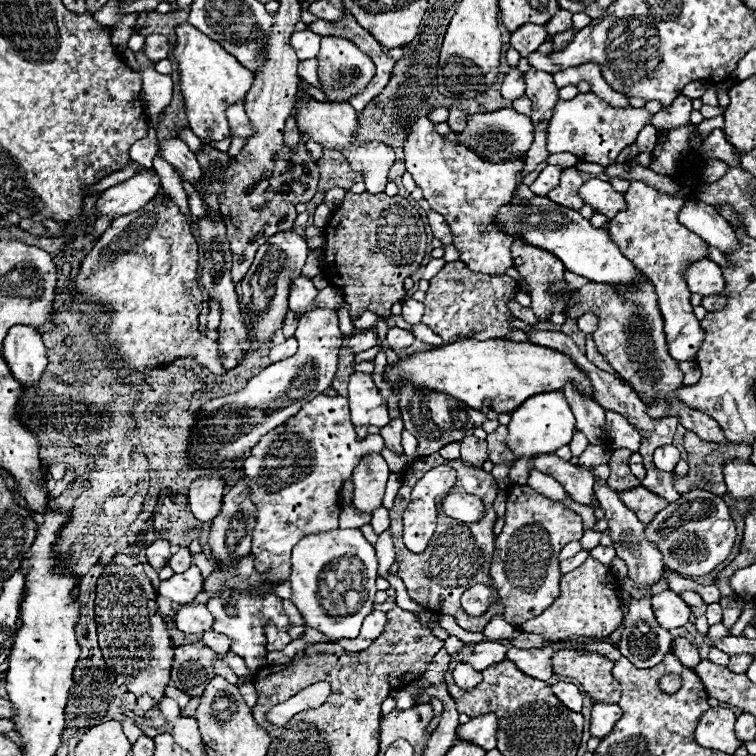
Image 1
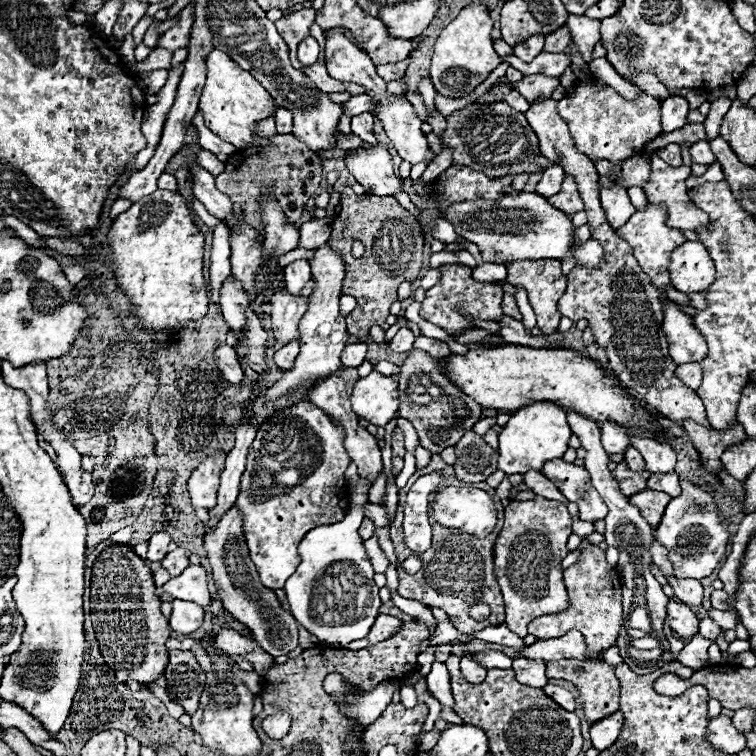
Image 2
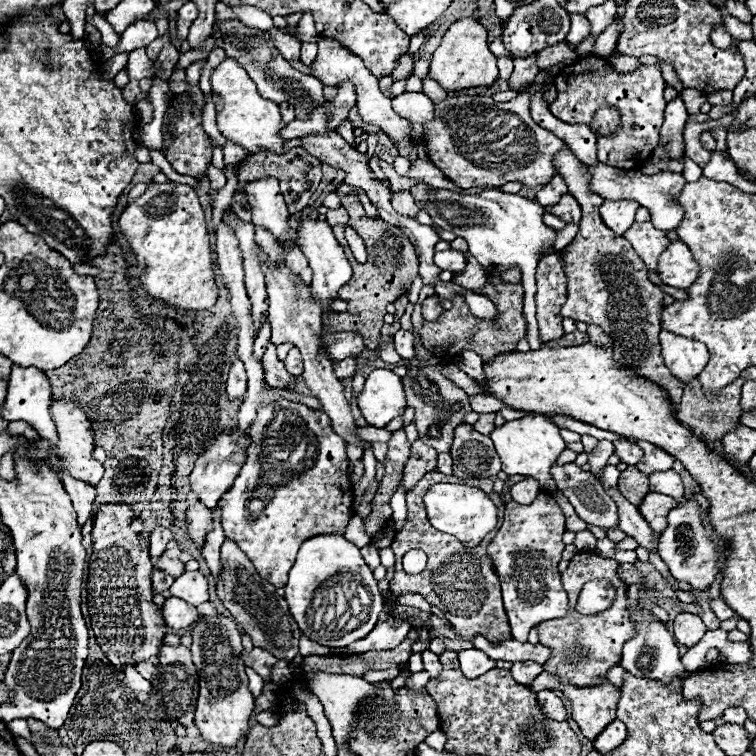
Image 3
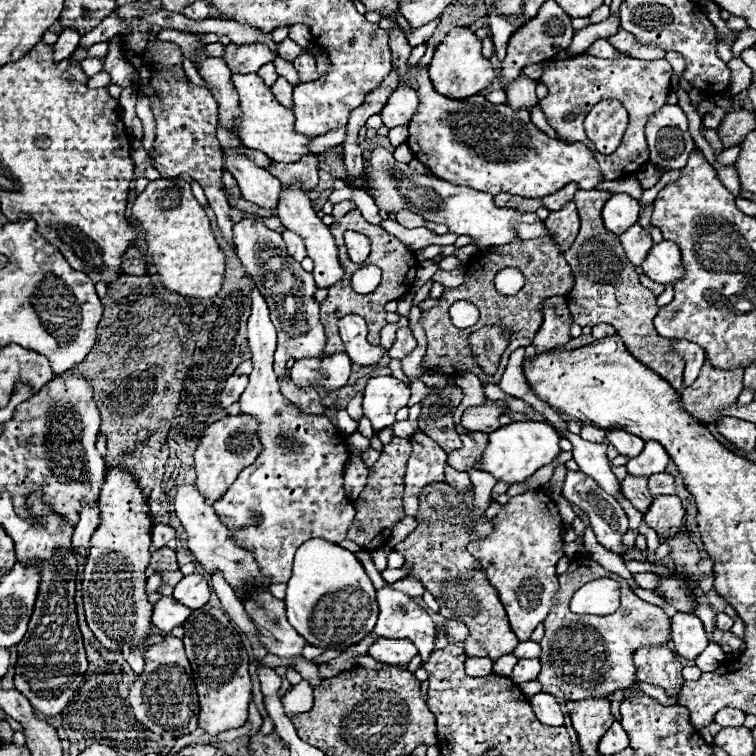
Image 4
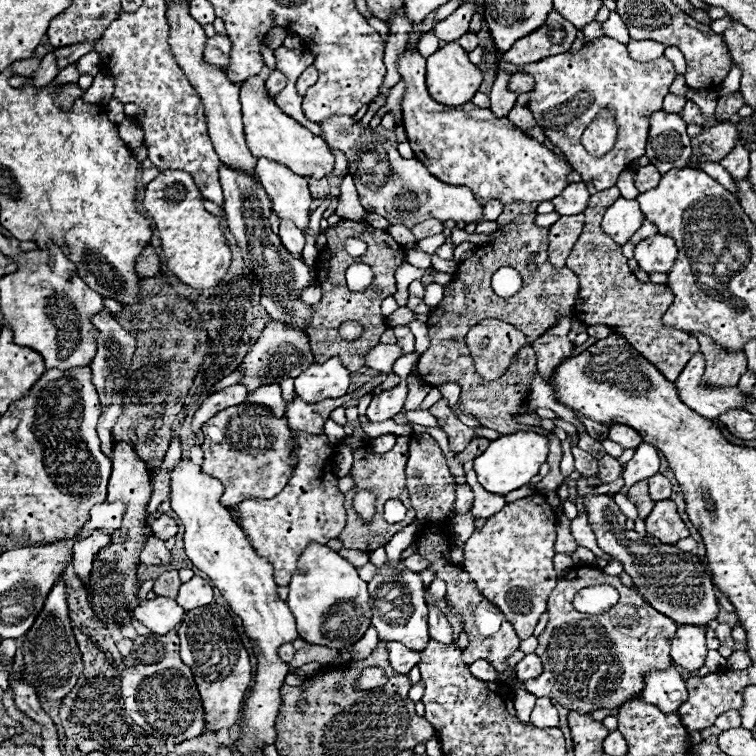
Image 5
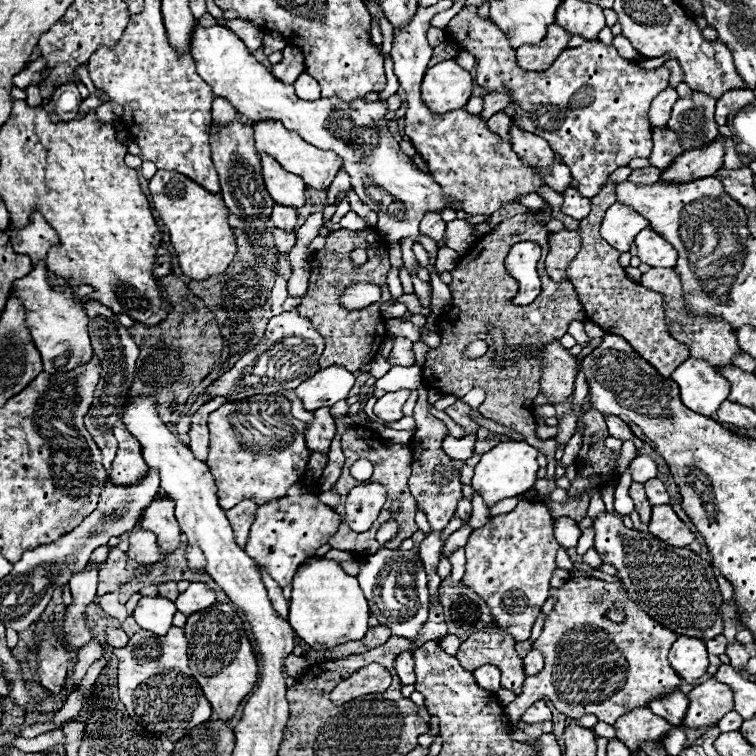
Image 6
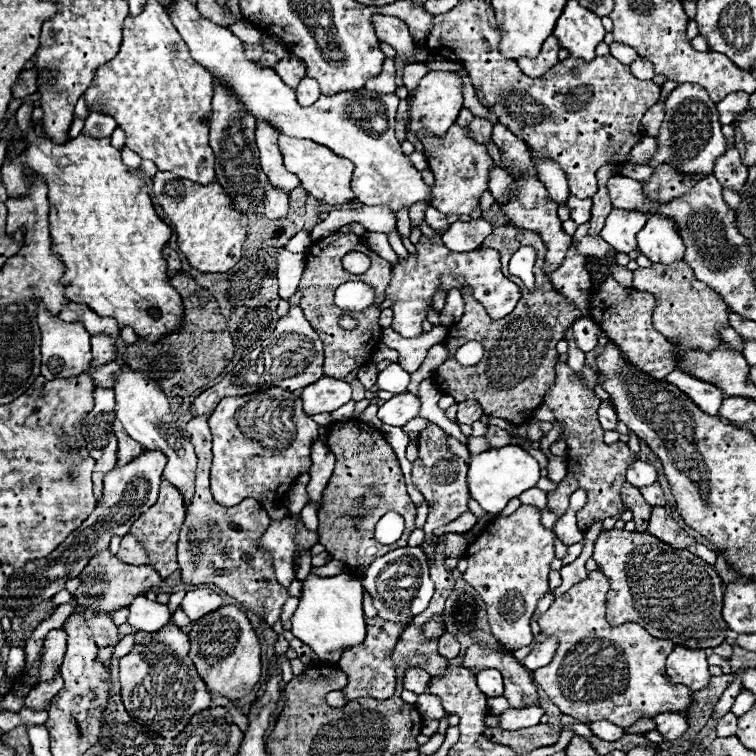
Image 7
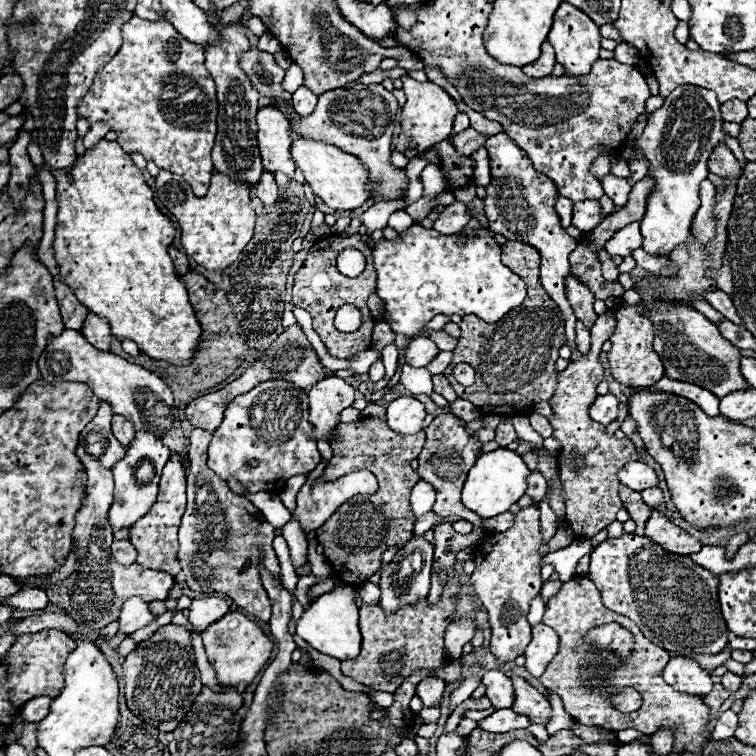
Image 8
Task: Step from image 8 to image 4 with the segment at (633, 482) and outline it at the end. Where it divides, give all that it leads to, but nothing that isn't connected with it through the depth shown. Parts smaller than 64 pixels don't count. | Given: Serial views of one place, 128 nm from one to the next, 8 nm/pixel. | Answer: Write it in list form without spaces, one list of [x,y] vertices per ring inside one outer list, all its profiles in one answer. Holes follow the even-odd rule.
[[[648,440],[642,454],[628,460],[626,468],[628,468],[628,474],[632,474],[632,476],[650,476],[650,474],[658,474],[658,472],[666,470],[668,462],[670,462],[670,456],[662,448],[662,444]],[[621,492],[618,494],[617,498],[619,499],[619,504],[628,516],[629,528],[637,531],[641,521],[643,520],[643,514],[636,510],[631,502],[627,500]]]

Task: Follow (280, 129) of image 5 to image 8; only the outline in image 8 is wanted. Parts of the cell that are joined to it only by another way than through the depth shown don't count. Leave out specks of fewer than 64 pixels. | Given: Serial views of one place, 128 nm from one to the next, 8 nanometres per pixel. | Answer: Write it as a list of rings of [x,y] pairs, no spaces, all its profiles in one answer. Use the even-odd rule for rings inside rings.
[[[294,140],[290,146],[290,156],[292,156],[292,162],[304,172],[304,178],[310,184],[312,192],[318,198],[322,198],[322,202],[328,208],[354,210],[370,198],[364,190],[364,184],[368,182],[366,168],[352,154],[346,154],[330,144],[316,142],[316,140]]]

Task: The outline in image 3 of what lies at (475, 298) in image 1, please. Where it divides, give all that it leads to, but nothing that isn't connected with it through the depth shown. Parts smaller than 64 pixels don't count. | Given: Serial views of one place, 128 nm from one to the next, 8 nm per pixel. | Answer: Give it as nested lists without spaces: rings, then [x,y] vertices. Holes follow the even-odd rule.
[[[432,294],[432,296],[428,296],[428,298],[422,302],[422,316],[424,316],[428,322],[436,322],[442,314],[444,314],[444,308],[442,308],[440,302],[438,302],[438,294]]]

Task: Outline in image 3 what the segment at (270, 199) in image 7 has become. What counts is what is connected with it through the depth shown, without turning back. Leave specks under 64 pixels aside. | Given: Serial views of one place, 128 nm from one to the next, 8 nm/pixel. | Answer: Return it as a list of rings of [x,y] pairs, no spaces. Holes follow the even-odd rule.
[[[292,248],[292,250],[288,252],[288,256],[286,256],[286,268],[288,268],[294,276],[298,276],[302,270],[308,268],[308,260],[306,260],[306,256],[304,256],[298,248]]]

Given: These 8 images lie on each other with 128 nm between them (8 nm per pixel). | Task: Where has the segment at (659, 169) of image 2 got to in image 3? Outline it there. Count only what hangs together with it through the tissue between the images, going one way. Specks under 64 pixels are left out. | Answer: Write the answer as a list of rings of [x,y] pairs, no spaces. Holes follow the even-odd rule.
[[[606,164],[588,166],[588,170],[592,174],[590,186],[596,190],[596,194],[600,194],[602,198],[608,198],[608,200],[624,200],[624,198],[636,200],[638,204],[642,204],[644,208],[650,210],[652,224],[658,230],[676,230],[680,226],[680,222],[684,220],[684,208],[678,204],[678,196],[682,192],[682,188],[686,186],[686,180],[682,174],[666,170],[666,172],[646,176],[640,170],[618,170],[618,168],[610,168]]]

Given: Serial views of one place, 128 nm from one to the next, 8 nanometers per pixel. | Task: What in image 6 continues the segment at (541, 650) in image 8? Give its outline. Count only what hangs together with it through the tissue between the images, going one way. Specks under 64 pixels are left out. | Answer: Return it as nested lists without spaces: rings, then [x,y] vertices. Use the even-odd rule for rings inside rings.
[[[530,650],[526,656],[524,656],[524,670],[526,670],[526,676],[534,676],[534,674],[538,674],[540,670],[542,670],[542,666],[544,666],[544,658],[542,658],[542,654],[538,652],[538,650]]]

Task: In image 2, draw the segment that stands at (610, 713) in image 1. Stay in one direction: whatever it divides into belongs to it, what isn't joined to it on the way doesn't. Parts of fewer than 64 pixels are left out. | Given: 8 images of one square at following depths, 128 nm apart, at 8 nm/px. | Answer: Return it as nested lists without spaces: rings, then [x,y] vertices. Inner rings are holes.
[[[614,712],[598,722],[594,722],[590,726],[590,738],[592,738],[592,746],[598,750],[606,750],[606,746],[612,746],[620,734],[620,728],[624,724],[624,716],[622,712]]]

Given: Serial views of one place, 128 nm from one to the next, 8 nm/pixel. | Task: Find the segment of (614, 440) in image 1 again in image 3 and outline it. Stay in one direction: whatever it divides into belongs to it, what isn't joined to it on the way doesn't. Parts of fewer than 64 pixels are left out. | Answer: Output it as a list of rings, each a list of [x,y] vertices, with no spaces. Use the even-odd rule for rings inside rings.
[[[600,440],[598,448],[594,450],[592,456],[588,456],[588,470],[590,472],[598,472],[602,466],[606,466],[608,458],[614,454],[614,444],[610,440]]]

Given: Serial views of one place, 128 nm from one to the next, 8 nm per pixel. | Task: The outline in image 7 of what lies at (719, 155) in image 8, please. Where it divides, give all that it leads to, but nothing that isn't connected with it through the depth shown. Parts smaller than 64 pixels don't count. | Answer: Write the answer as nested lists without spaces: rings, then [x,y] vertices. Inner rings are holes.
[[[736,148],[728,150],[726,154],[722,154],[716,160],[712,174],[718,178],[718,182],[724,188],[730,188],[734,192],[742,192],[742,188],[748,180],[748,168],[740,162],[740,154]]]

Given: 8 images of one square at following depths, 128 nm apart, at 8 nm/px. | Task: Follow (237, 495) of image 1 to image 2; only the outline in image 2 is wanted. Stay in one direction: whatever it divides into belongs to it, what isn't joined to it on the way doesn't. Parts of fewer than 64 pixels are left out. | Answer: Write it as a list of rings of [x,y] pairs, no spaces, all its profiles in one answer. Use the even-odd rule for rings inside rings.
[[[232,506],[218,520],[216,528],[204,536],[204,548],[208,552],[216,586],[222,590],[222,604],[230,610],[230,614],[234,614],[234,618],[250,626],[250,632],[254,634],[254,640],[262,646],[262,650],[276,658],[296,648],[298,646],[298,622],[292,618],[288,610],[284,610],[284,606],[278,602],[274,592],[260,584],[258,572],[248,556],[246,538],[242,532],[242,512],[238,506]]]

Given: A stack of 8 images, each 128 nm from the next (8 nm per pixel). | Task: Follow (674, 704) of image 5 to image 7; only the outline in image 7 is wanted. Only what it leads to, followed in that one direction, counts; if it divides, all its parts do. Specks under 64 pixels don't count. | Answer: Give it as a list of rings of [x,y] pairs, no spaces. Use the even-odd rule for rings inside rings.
[[[662,712],[662,714],[656,714],[654,722],[658,722],[658,732],[666,740],[680,738],[686,732],[686,728],[688,728],[686,716],[680,714],[680,712]]]

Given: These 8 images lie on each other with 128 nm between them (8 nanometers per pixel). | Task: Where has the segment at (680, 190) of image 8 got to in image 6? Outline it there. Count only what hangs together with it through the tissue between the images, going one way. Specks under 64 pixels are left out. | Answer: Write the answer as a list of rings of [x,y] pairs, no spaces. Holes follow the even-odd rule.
[[[694,92],[690,98],[678,98],[668,126],[682,138],[684,150],[704,146],[720,134],[714,122],[714,106],[716,98],[702,92]],[[646,228],[636,236],[636,246],[642,264],[648,264],[652,268],[674,268],[678,260],[678,252],[674,250],[674,246],[652,228]]]

